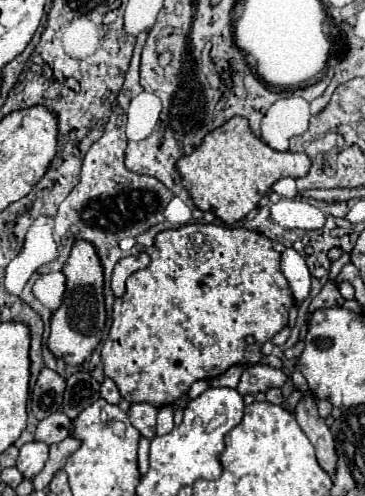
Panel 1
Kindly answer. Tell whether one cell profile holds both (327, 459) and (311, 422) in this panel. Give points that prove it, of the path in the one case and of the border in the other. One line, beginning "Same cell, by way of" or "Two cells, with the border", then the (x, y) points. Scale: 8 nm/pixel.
Same cell, by way of (328, 440)

